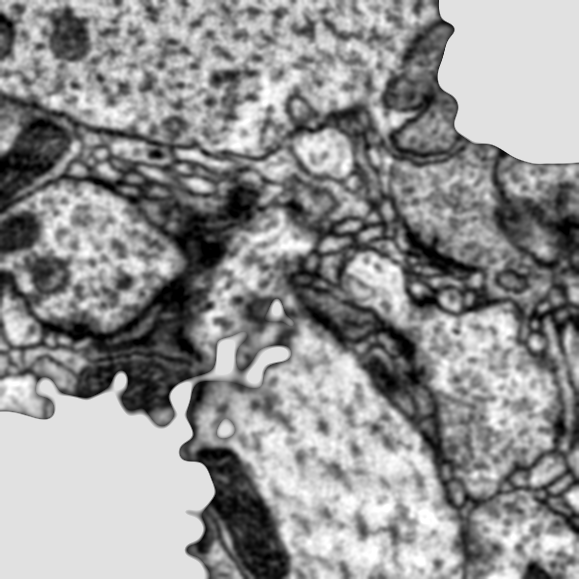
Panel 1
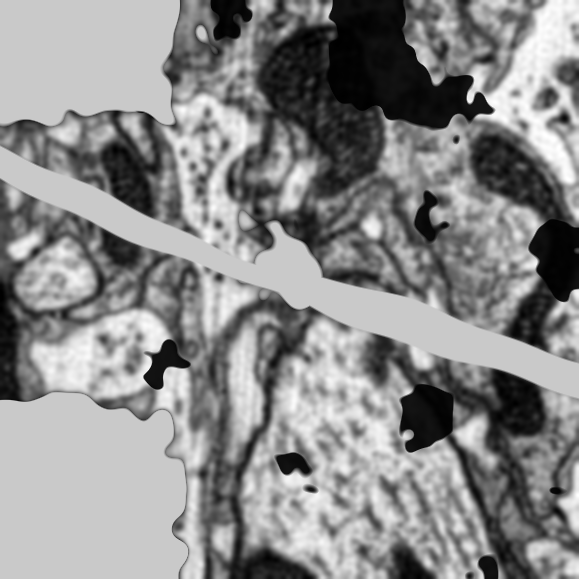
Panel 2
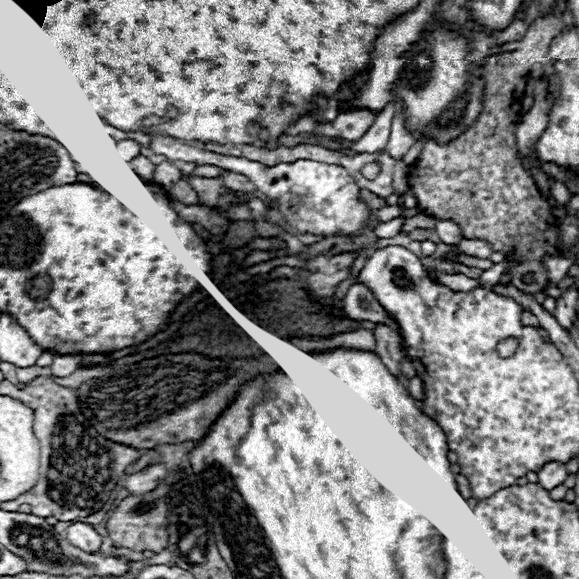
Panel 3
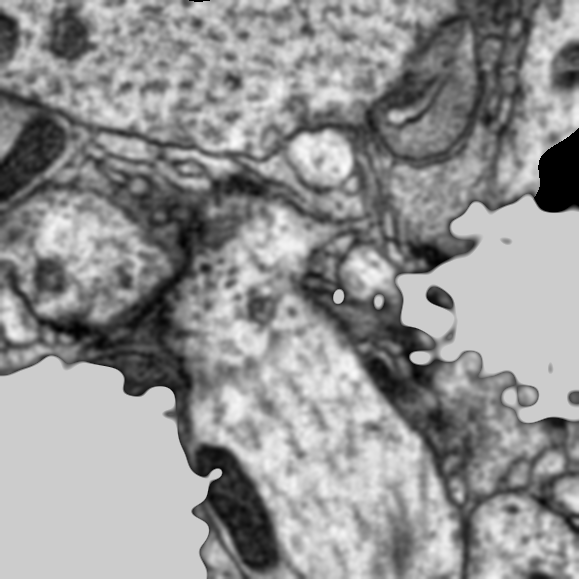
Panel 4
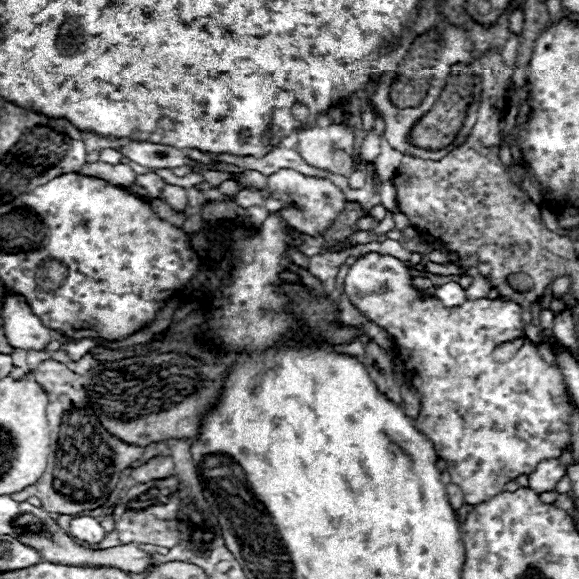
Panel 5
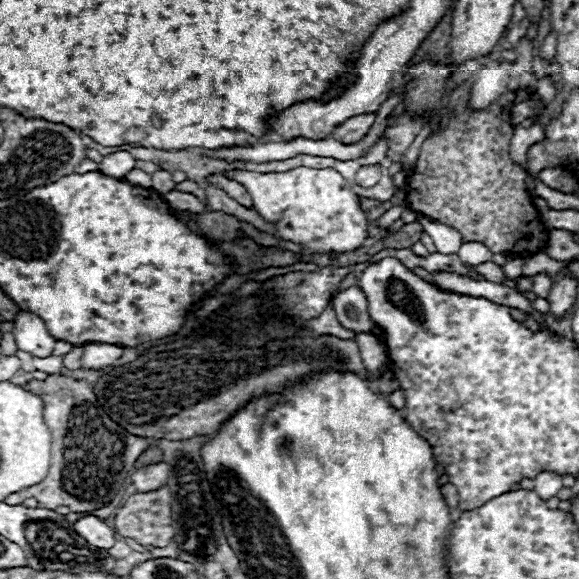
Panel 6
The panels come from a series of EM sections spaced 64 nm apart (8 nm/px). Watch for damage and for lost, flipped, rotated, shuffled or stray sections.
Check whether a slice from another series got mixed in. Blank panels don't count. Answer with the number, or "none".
2

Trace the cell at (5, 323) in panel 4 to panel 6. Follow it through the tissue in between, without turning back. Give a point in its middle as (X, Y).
(31, 335)

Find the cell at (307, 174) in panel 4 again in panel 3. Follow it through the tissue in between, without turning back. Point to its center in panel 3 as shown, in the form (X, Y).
(351, 126)

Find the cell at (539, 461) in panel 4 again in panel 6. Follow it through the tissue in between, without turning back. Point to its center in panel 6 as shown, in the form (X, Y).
(547, 485)

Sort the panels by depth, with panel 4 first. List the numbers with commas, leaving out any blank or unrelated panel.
4, 1, 5, 3, 6

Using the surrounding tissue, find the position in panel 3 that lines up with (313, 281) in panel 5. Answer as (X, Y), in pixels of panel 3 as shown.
(322, 273)

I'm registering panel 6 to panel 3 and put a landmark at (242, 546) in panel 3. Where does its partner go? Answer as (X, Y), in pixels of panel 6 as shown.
(252, 537)

